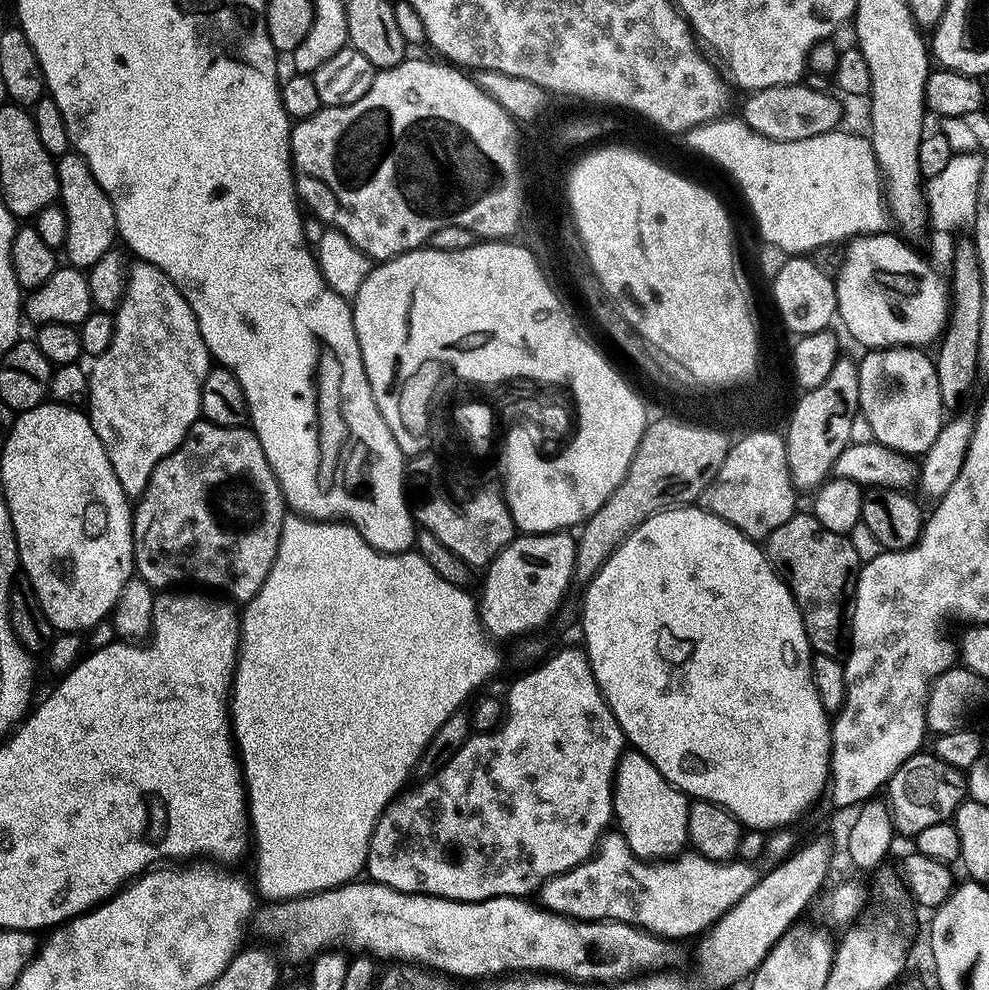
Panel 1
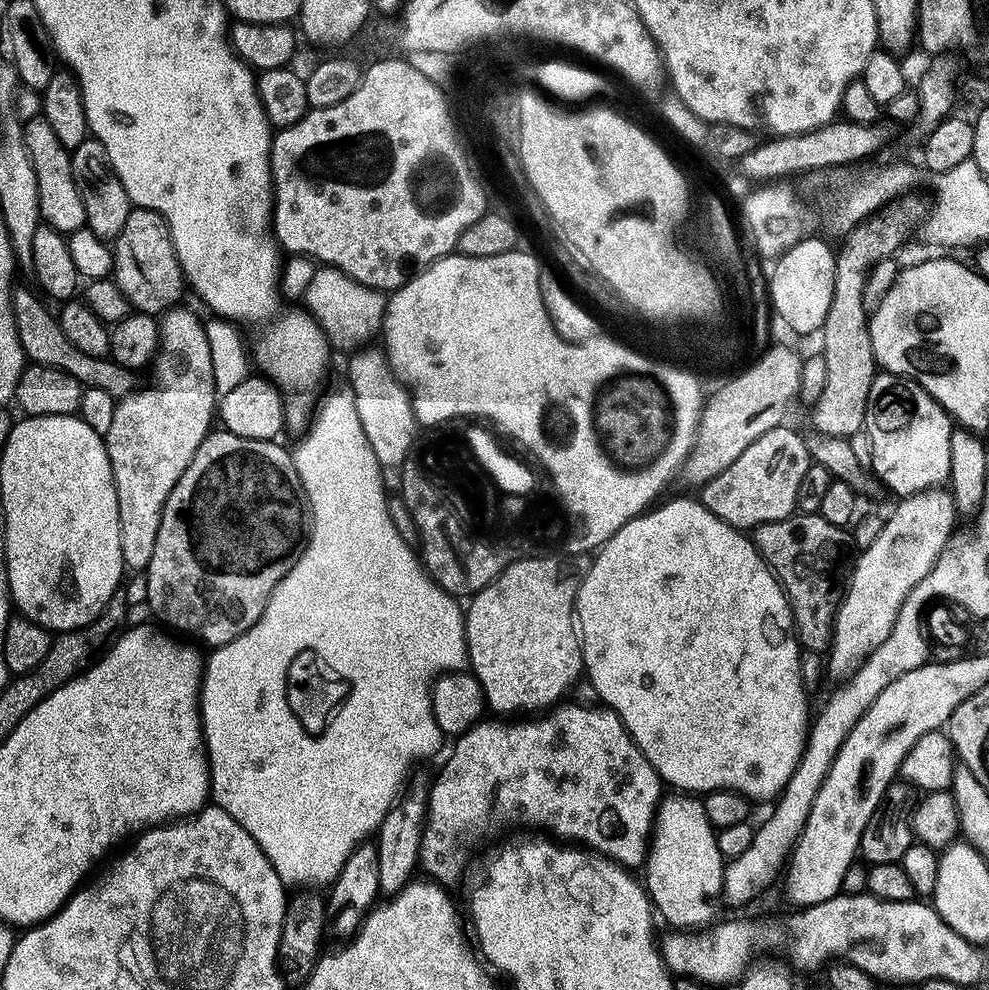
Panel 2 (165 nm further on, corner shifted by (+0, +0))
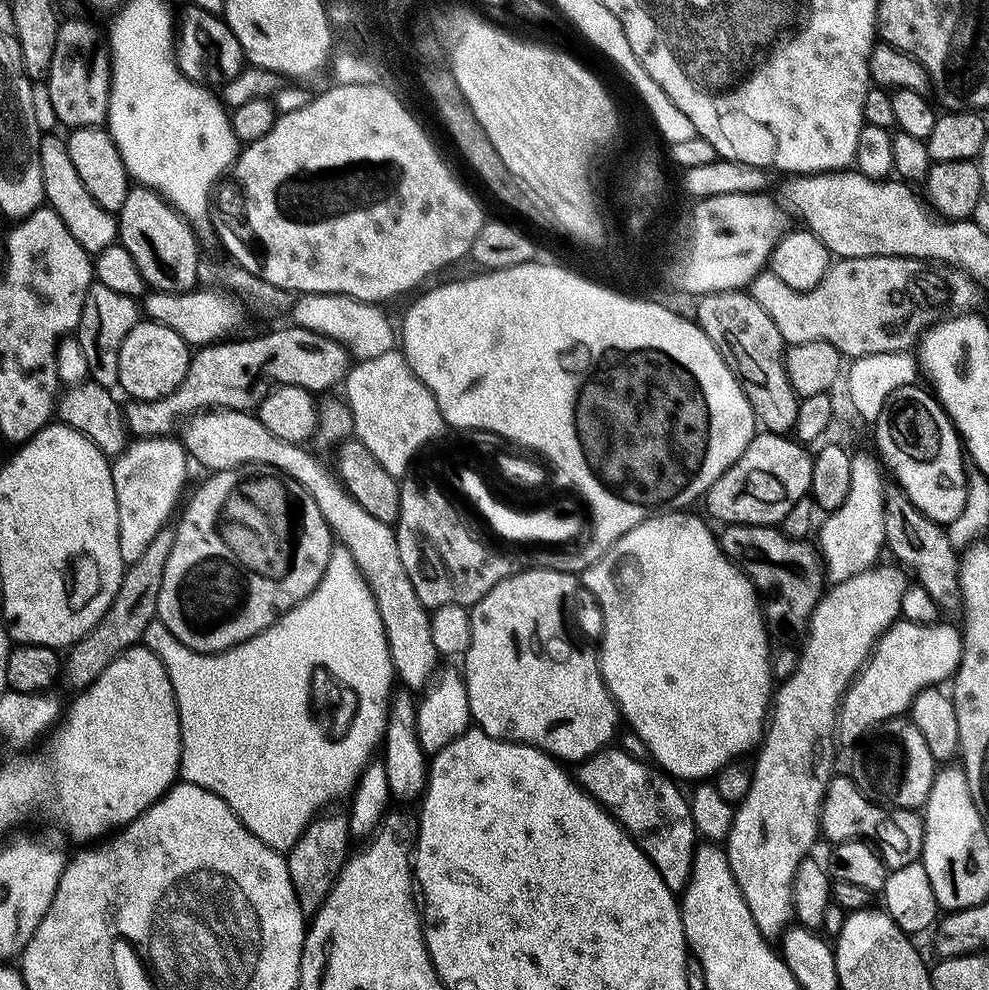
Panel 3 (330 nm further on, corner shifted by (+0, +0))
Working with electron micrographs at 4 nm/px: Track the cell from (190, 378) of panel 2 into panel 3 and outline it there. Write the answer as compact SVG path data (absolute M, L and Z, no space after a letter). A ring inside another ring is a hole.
M171 435L133 439L111 461L114 494L118 502L118 550L122 550L125 565L142 558L146 546L154 542L154 534L158 534L158 530L165 528L173 519L181 503L180 491L188 476L190 457L185 452L183 443L179 439L172 439Z

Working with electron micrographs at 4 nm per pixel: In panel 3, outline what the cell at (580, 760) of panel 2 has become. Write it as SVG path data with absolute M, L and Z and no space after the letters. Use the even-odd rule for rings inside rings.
M609 746L603 752L591 756L589 760L580 761L574 772L574 779L606 809L608 815L613 816L625 828L632 841L644 851L646 858L654 862L658 874L662 874L662 882L666 882L669 890L680 894L688 885L692 873L692 859L698 847L694 818L690 818L688 796L680 793L681 785L663 771L656 770L656 773L652 773L646 765L644 760L626 754L623 747Z

